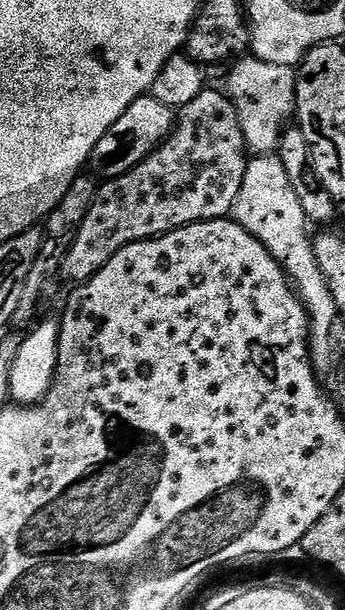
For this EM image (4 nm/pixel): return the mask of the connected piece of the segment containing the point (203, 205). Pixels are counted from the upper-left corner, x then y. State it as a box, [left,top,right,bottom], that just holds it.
[63,87,249,283]

